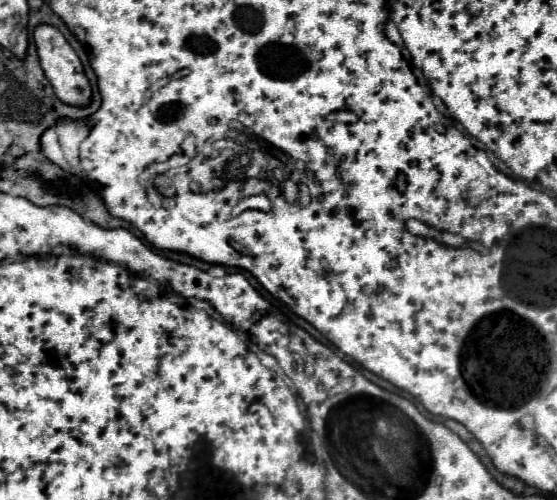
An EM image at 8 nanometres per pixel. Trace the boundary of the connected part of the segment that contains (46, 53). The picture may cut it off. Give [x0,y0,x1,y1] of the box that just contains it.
[35,26,91,106]

